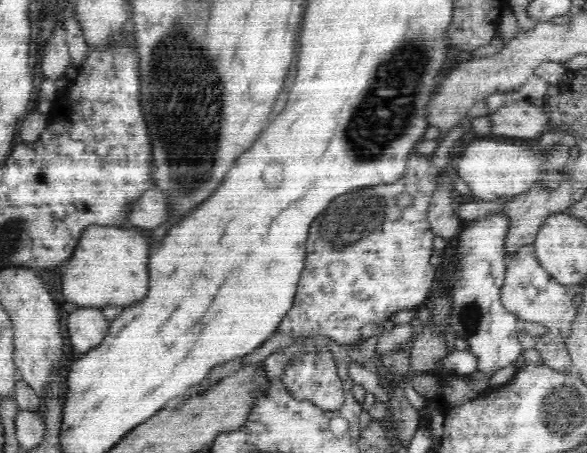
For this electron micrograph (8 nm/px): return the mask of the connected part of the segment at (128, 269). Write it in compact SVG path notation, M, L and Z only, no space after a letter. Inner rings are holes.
M88 226L78 240L77 246L66 262L66 273L61 278L62 293L66 301L83 307L131 306L145 298L149 288L148 258L150 241L146 241L134 229L122 226Z

